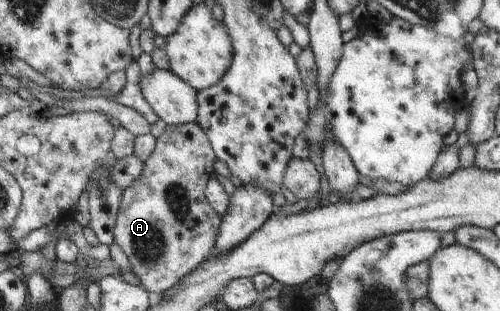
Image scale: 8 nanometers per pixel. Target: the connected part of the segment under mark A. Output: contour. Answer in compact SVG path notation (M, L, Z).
M197 122L167 124L156 129L156 138L154 151L143 163L141 174L122 192L113 234L114 242L129 259L130 271L140 279L142 288L164 294L212 255L221 217L205 196L208 180L216 176L217 157L204 130Z

